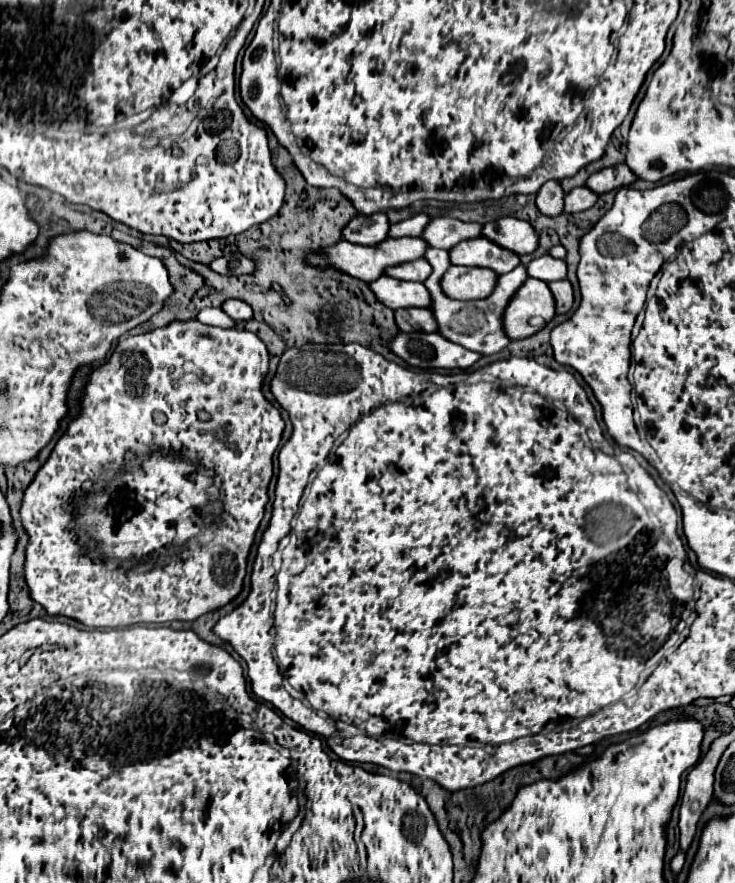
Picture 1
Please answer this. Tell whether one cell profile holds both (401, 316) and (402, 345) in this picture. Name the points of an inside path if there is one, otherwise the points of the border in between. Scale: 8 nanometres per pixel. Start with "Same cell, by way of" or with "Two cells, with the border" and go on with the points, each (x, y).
Two cells, with the border (400, 332), (411, 333), (421, 331), (435, 333), (438, 331)

